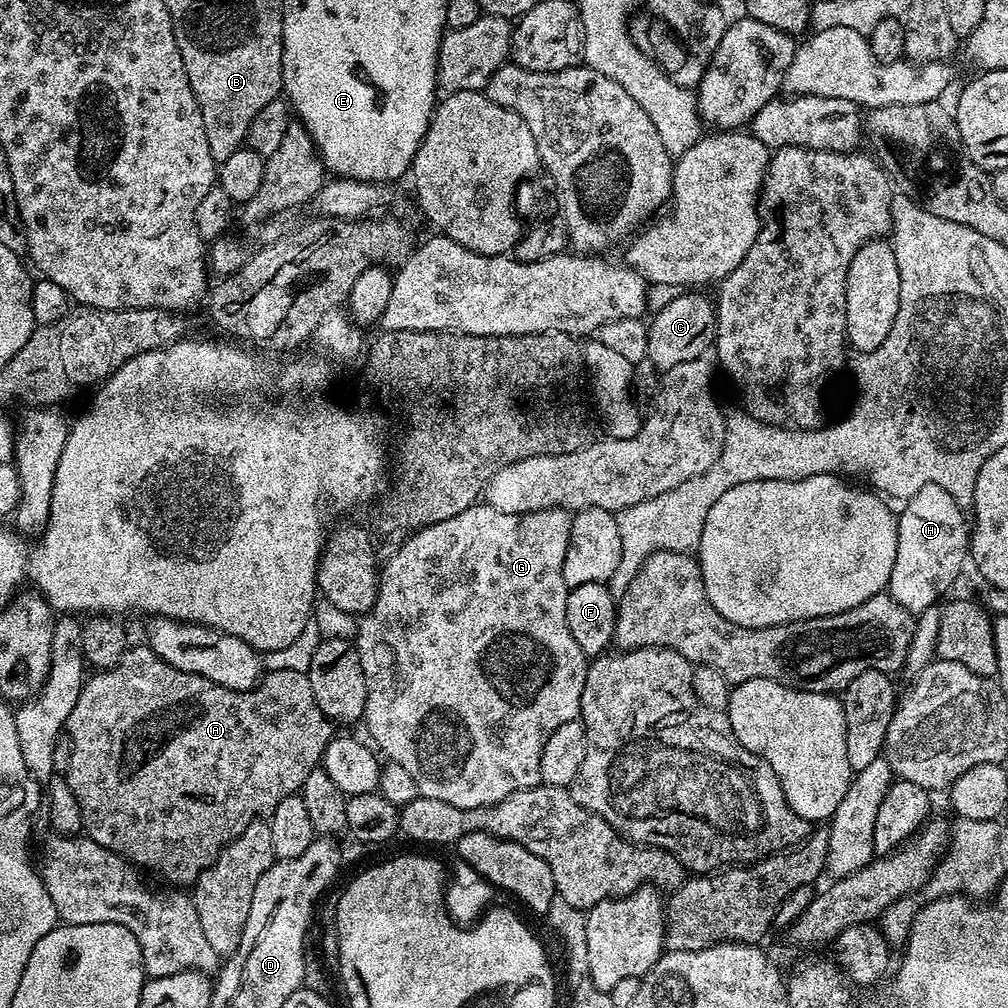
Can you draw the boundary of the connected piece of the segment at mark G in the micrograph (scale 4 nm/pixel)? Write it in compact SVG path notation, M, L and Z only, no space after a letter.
M477 502L462 510L462 514L446 518L446 522L431 524L411 533L405 539L408 541L385 564L383 561L376 601L369 612L359 617L354 637L368 691L362 724L372 735L371 743L381 753L384 751L391 763L402 766L410 778L414 778L420 795L438 798L438 802L450 802L450 806L459 808L485 808L502 802L518 790L536 788L542 782L542 746L546 746L550 734L554 734L562 722L579 717L582 686L586 686L590 660L582 654L578 642L574 642L566 623L568 587L562 578L562 562L566 558L566 546L570 546L572 517L573 513L566 508L502 514L502 510L494 510L487 502Z

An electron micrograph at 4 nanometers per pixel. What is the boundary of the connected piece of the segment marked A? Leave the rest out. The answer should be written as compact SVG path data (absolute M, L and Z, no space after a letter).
M132 646L122 654L118 666L92 675L85 679L84 688L78 695L78 702L75 703L74 710L71 710L66 725L66 734L72 739L66 779L74 798L78 798L78 810L82 810L83 831L107 852L115 852L141 869L149 868L150 871L165 876L172 884L195 885L199 876L220 857L221 850L239 832L246 830L246 826L250 826L255 820L267 817L278 806L278 802L282 802L282 798L297 795L306 778L310 777L310 772L321 763L326 746L334 739L334 725L322 714L322 710L318 710L318 702L314 702L314 690L310 690L307 672L265 671L256 687L249 692L239 692L226 686L218 686L218 682L210 682L210 678L178 670L162 662L162 658L158 658L158 654L154 654L147 646Z

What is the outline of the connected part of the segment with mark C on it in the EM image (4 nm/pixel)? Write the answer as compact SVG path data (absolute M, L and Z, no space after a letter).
M684 290L668 300L648 324L648 361L657 370L679 366L681 362L699 360L713 347L716 339L716 307L700 290Z

